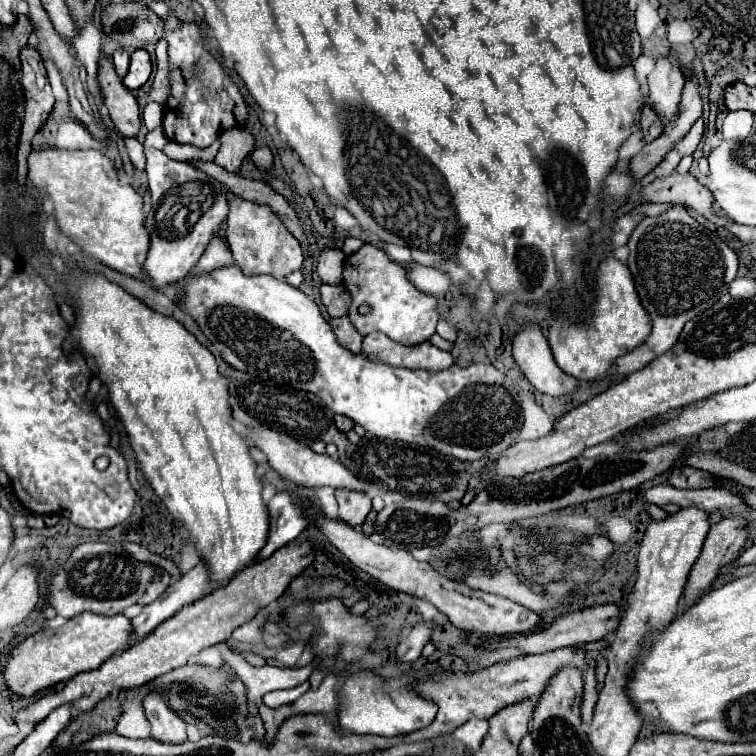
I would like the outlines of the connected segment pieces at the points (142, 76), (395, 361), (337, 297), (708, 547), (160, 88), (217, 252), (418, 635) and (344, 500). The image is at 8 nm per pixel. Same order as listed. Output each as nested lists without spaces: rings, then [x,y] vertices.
[[[137,49],[131,55],[131,67],[129,73],[123,79],[123,85],[127,89],[139,89],[151,75],[151,61],[149,61],[149,53],[145,49]]]
[[[371,333],[363,339],[363,353],[375,359],[381,359],[393,367],[407,367],[407,369],[429,369],[441,371],[455,363],[453,355],[433,347],[429,341],[419,345],[403,345],[387,339],[383,333]]]
[[[323,285],[321,287],[321,301],[327,307],[327,313],[331,317],[349,315],[351,295],[343,285]]]
[[[741,515],[723,517],[719,523],[711,525],[701,555],[691,569],[687,589],[683,593],[687,597],[687,605],[691,605],[711,587],[713,579],[717,577],[717,571],[735,559],[735,555],[743,549],[747,537],[749,523]]]
[[[161,39],[157,43],[157,73],[153,79],[153,85],[149,89],[149,101],[155,101],[159,105],[167,103],[167,97],[171,95],[171,81],[169,81],[169,57],[167,57],[167,41]]]
[[[215,235],[209,241],[207,251],[201,255],[199,263],[191,269],[189,275],[203,275],[203,273],[215,271],[219,267],[227,267],[227,265],[233,265],[233,255],[231,255],[229,247],[225,245],[225,241],[219,235]]]
[[[421,621],[421,623],[417,623],[417,625],[413,627],[411,635],[409,635],[403,643],[397,645],[397,651],[395,651],[397,659],[403,661],[403,663],[413,663],[413,661],[417,661],[419,655],[421,655],[423,645],[429,643],[427,633],[431,635],[431,623],[429,623],[429,621]]]
[[[337,489],[335,497],[339,503],[339,519],[349,525],[361,525],[371,511],[371,497],[363,491]]]

